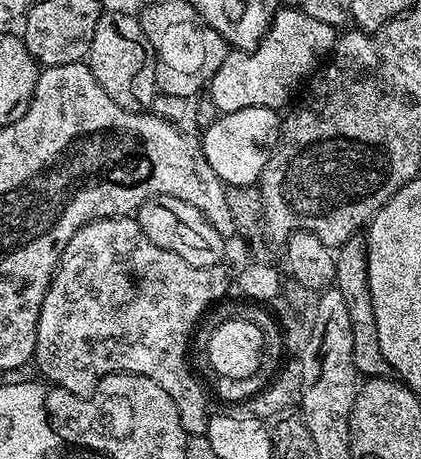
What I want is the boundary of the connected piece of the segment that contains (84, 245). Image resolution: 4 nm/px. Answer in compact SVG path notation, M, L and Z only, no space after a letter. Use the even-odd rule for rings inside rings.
M134 216L125 217L96 217L85 227L81 227L69 239L65 251L59 260L59 268L51 276L51 285L45 291L45 299L41 303L41 311L37 319L37 331L35 332L35 355L33 365L39 368L38 376L40 378L48 377L52 386L69 391L78 397L87 397L97 387L99 380L110 373L136 373L145 375L157 383L157 387L165 387L169 391L169 399L177 403L177 411L181 415L181 427L189 434L206 434L207 419L209 410L207 410L207 393L203 390L201 382L195 378L195 373L191 370L191 365L187 362L187 344L191 341L191 332L195 329L195 324L199 321L199 316L210 307L214 301L219 301L227 293L227 288L232 288L233 281L227 278L226 264L220 263L213 265L209 269L193 267L193 263L185 263L181 255L173 255L173 251L165 251L165 247L157 247L145 231L141 231L138 220Z

